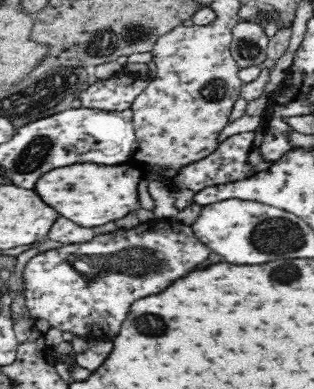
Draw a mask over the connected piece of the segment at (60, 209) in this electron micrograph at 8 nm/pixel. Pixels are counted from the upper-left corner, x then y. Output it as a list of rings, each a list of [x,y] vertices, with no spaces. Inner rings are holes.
[[[132,162],[114,166],[76,163],[44,172],[36,180],[33,190],[59,216],[64,216],[78,226],[93,228],[136,211],[140,184],[143,184],[142,176],[142,168]]]

